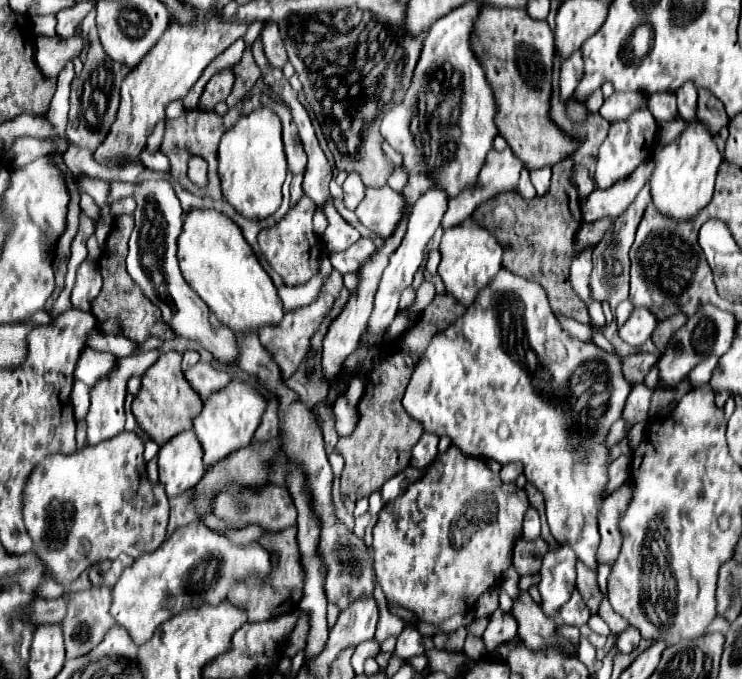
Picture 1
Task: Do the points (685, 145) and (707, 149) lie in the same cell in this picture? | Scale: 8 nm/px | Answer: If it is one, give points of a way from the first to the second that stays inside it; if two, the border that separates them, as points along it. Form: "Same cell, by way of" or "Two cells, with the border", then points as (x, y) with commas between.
Same cell, by way of (696, 139)

